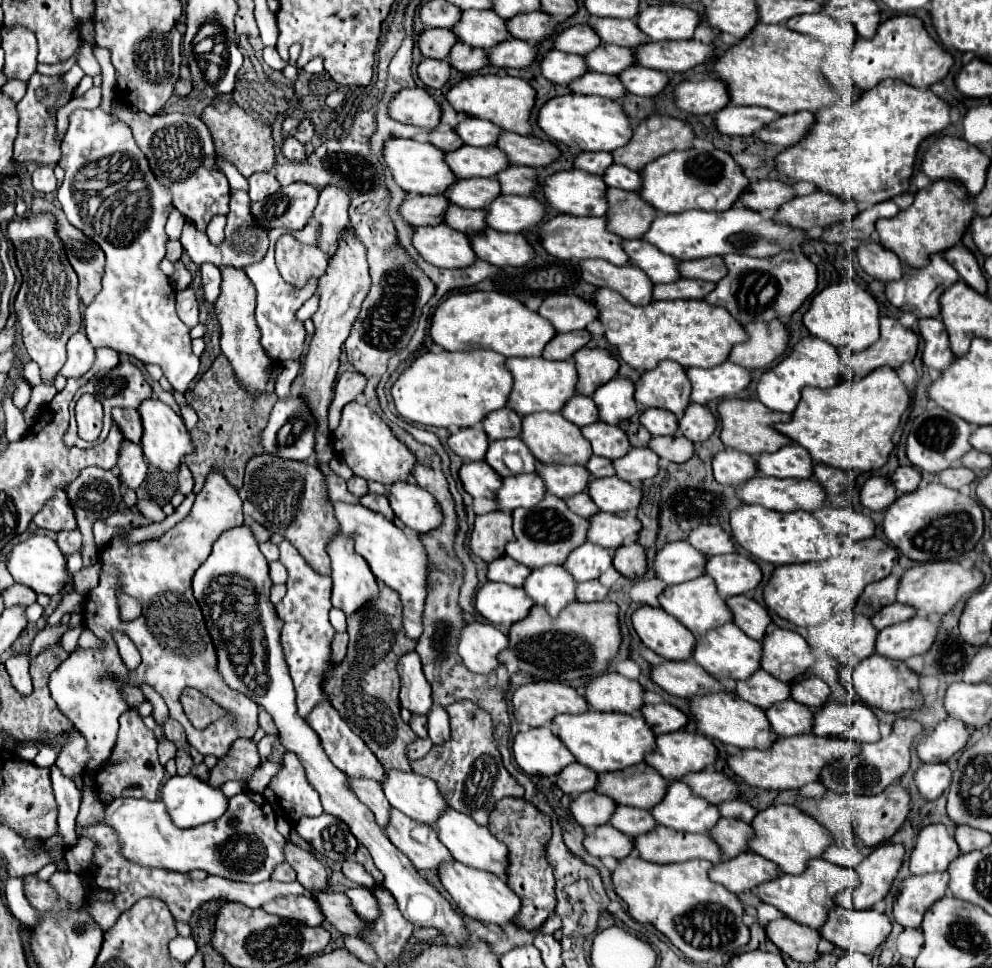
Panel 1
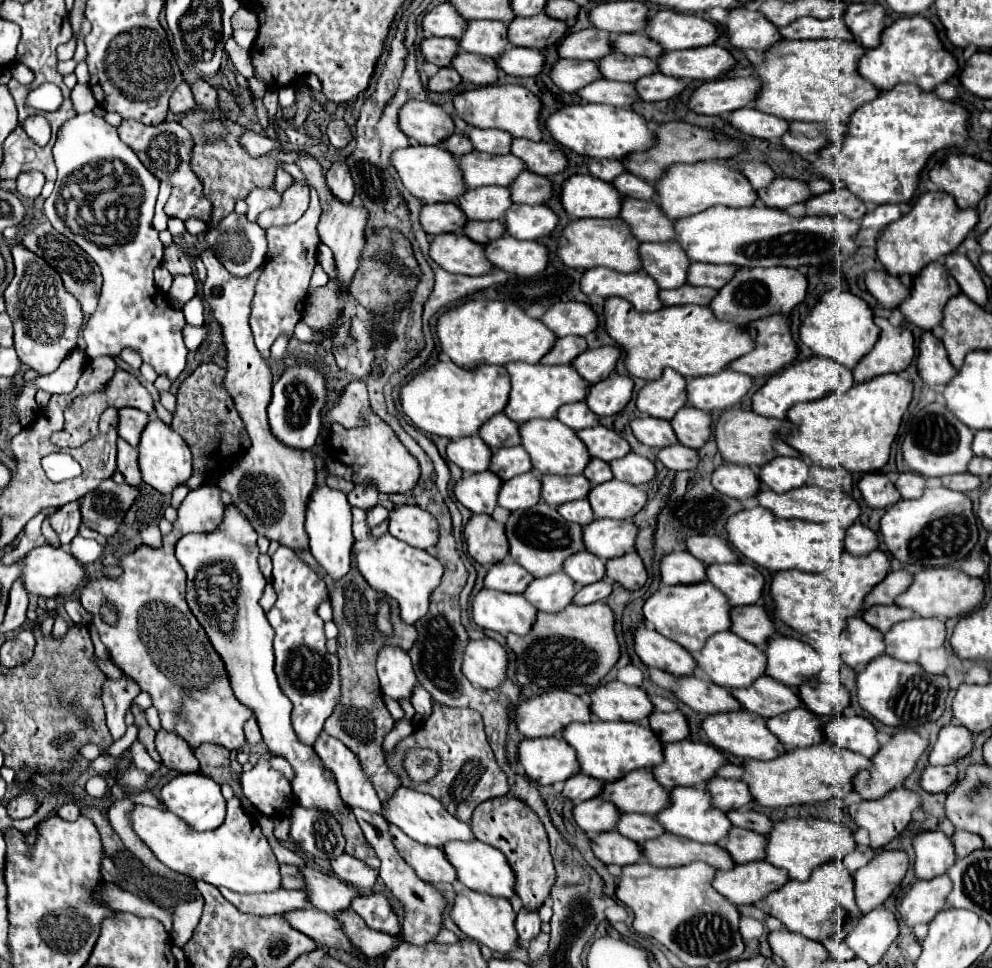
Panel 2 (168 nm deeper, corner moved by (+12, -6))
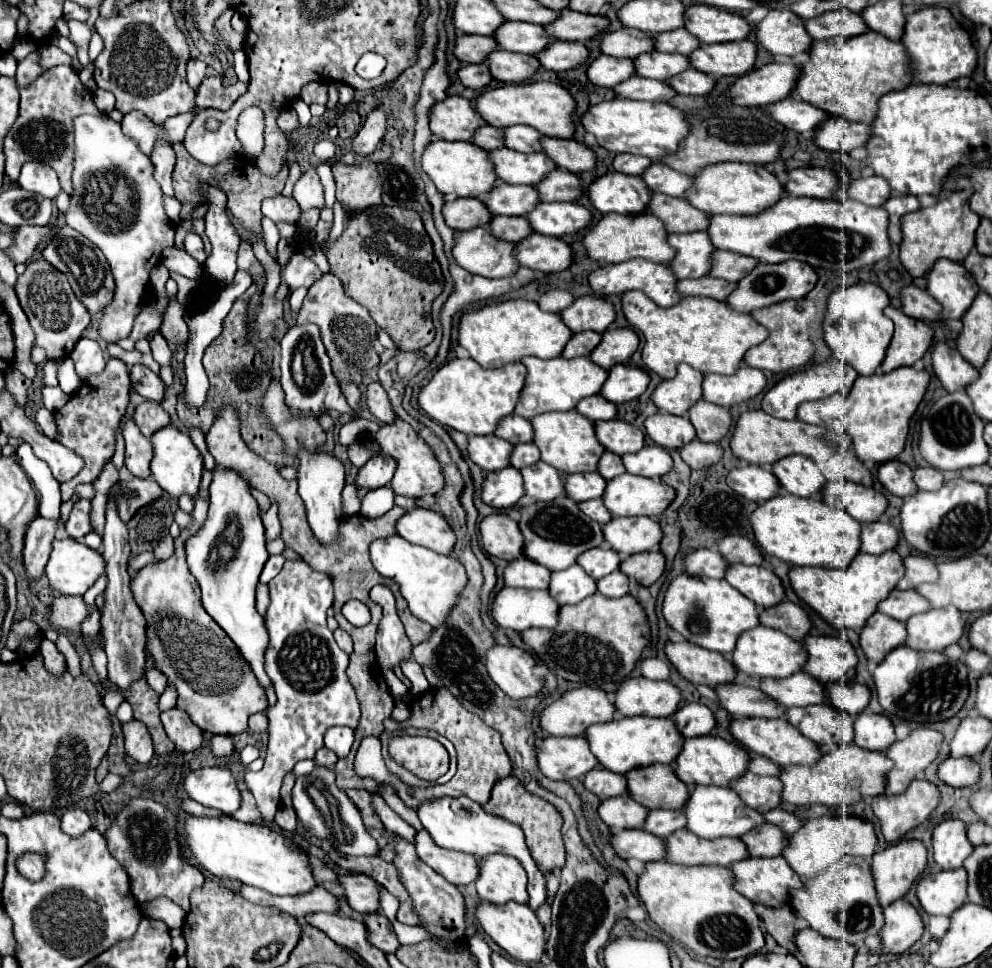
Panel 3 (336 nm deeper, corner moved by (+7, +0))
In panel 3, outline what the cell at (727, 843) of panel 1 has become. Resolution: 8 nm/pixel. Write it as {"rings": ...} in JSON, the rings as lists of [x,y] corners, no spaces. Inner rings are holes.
{"rings":[[[762,823],[758,829],[744,833],[742,841],[748,847],[748,853],[752,857],[778,857],[782,855],[782,849],[786,845],[786,833],[778,829],[776,825]]]}

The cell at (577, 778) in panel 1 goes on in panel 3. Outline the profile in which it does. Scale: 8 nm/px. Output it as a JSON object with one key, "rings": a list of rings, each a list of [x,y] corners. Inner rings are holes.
{"rings":[[[596,765],[584,779],[584,787],[598,795],[600,799],[608,799],[608,797],[616,797],[616,795],[624,795],[626,793],[626,777],[612,773],[608,769],[604,769],[602,765]]]}

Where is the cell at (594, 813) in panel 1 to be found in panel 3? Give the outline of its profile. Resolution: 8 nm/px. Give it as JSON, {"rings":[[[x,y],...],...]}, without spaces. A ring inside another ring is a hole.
{"rings":[[[626,793],[626,795],[604,799],[598,807],[598,815],[608,827],[616,827],[616,829],[634,829],[636,827],[638,829],[644,825],[648,809],[642,807],[640,803],[636,803]]]}

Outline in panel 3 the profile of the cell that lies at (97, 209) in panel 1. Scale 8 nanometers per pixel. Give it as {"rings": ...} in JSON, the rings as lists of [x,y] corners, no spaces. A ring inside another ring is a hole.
{"rings":[[[80,115],[72,121],[72,133],[74,193],[70,195],[70,213],[64,213],[64,217],[66,225],[98,245],[110,263],[116,291],[112,303],[102,311],[98,333],[106,343],[116,343],[130,335],[136,317],[142,313],[142,309],[152,305],[152,295],[148,291],[150,271],[162,263],[162,251],[174,245],[174,225],[164,213],[164,193],[158,181],[154,181],[154,165],[150,165],[150,159],[138,149],[138,143],[134,139],[124,137],[120,123],[112,121],[108,115]]]}

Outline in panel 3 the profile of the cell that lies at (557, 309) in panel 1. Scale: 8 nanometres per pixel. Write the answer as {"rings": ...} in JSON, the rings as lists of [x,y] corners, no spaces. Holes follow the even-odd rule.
{"rings":[[[584,295],[584,297],[578,297],[570,307],[560,311],[560,317],[570,327],[572,333],[588,331],[588,329],[604,333],[606,327],[614,321],[616,313],[614,313],[614,307],[602,297]]]}

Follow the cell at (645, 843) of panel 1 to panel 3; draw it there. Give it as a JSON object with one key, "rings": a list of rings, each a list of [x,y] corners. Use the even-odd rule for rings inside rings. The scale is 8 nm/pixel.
{"rings":[[[680,829],[664,839],[666,861],[680,865],[722,865],[730,867],[738,859],[748,857],[742,839],[700,839],[688,829]]]}

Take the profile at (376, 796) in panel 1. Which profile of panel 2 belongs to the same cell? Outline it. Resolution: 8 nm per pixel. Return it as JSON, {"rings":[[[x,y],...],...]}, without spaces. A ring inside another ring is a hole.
{"rings":[[[353,809],[365,839],[369,841],[369,845],[377,851],[377,857],[381,859],[381,867],[379,867],[379,877],[385,883],[385,887],[399,899],[399,903],[403,905],[403,939],[413,943],[413,945],[425,945],[429,941],[435,939],[435,935],[443,929],[443,911],[445,911],[445,897],[427,881],[423,881],[407,863],[405,859],[397,853],[391,833],[389,833],[389,823],[379,817],[379,815],[369,815],[367,811],[361,809]]]}

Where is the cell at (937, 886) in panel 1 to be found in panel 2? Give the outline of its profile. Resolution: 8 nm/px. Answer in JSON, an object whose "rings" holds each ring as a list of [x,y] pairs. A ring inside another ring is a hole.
{"rings":[[[947,875],[929,881],[917,879],[899,895],[897,909],[901,913],[901,919],[909,927],[915,927],[917,923],[929,923],[929,919],[933,919],[937,911],[945,909],[949,893],[951,879]]]}

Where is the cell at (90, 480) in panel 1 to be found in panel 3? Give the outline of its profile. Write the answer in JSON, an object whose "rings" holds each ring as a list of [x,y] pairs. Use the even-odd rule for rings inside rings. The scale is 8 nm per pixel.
{"rings":[[[132,477],[130,481],[118,481],[108,491],[108,499],[116,503],[118,515],[124,523],[128,523],[142,505],[148,505],[160,495],[162,495],[162,489],[152,477],[150,479]]]}

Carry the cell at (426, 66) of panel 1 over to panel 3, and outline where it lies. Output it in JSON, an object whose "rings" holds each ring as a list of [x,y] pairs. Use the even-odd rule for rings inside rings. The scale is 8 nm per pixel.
{"rings":[[[486,63],[462,65],[462,67],[456,71],[456,77],[458,77],[458,81],[460,81],[464,87],[470,87],[470,89],[482,89],[482,87],[486,87],[486,85],[492,81]]]}

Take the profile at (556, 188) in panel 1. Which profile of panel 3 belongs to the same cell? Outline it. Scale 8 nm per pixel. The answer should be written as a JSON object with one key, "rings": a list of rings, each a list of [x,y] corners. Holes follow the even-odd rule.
{"rings":[[[606,173],[588,187],[592,207],[600,213],[642,213],[650,201],[650,189],[640,177],[624,173]]]}

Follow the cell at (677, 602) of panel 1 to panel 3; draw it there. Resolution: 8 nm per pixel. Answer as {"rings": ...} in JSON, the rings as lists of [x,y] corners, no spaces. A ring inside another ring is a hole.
{"rings":[[[686,573],[678,575],[668,585],[662,603],[662,615],[666,623],[686,641],[724,655],[734,649],[736,639],[742,631],[748,631],[758,625],[756,605],[744,595],[740,595],[738,589],[730,587],[724,579],[700,579],[690,577]]]}

